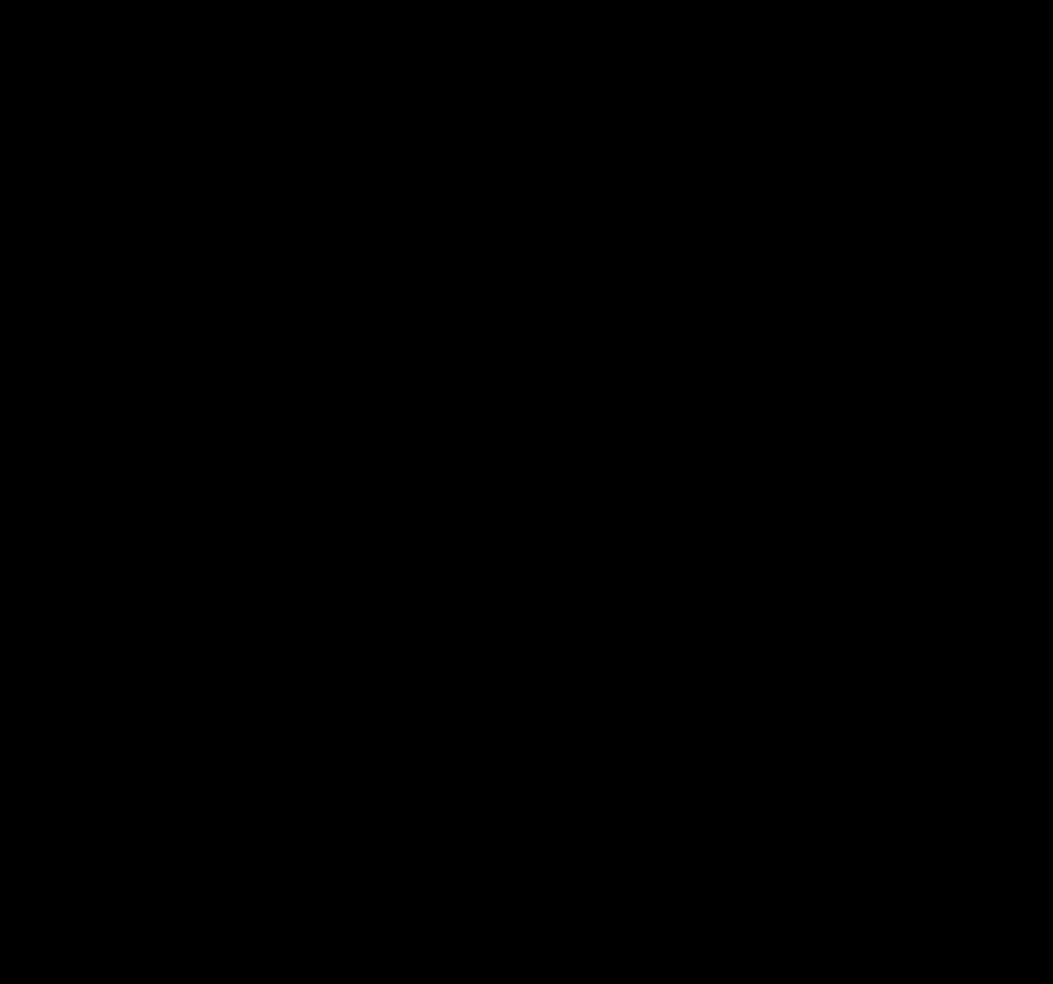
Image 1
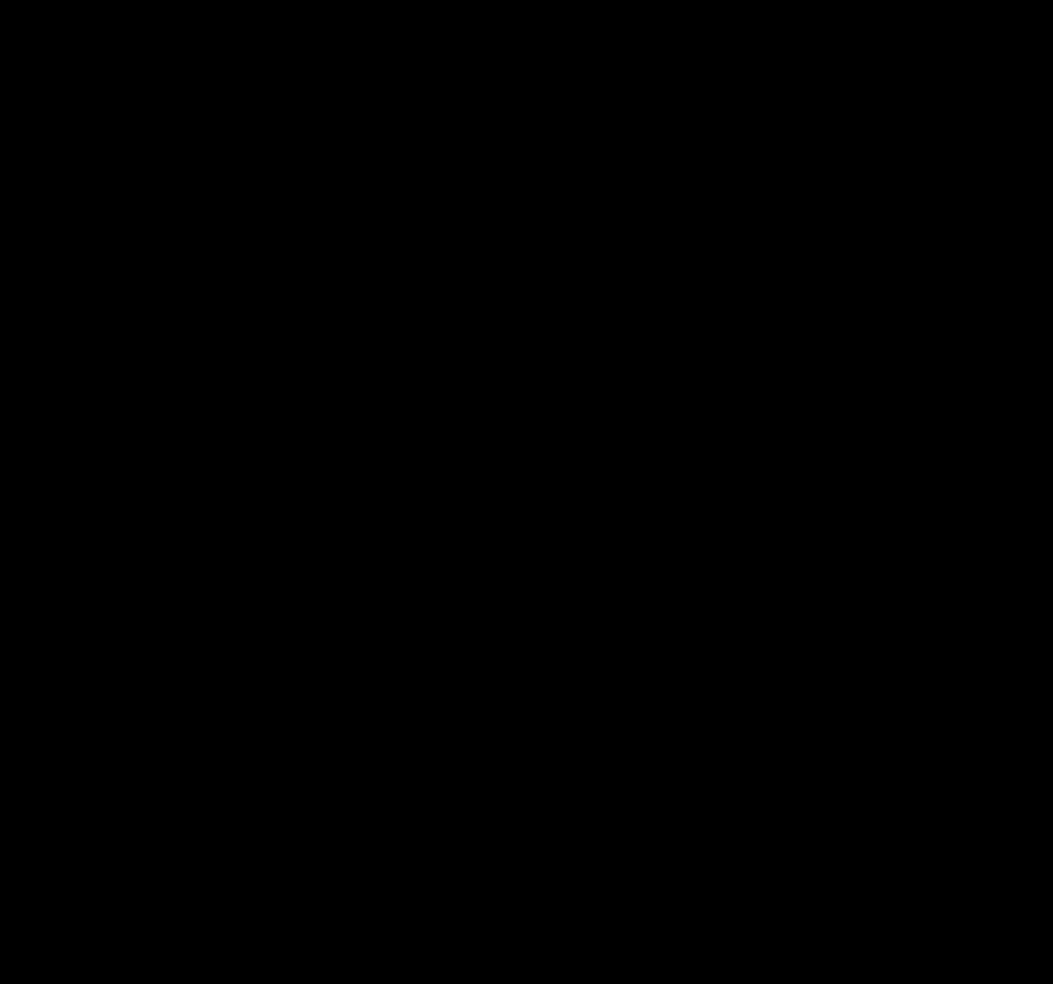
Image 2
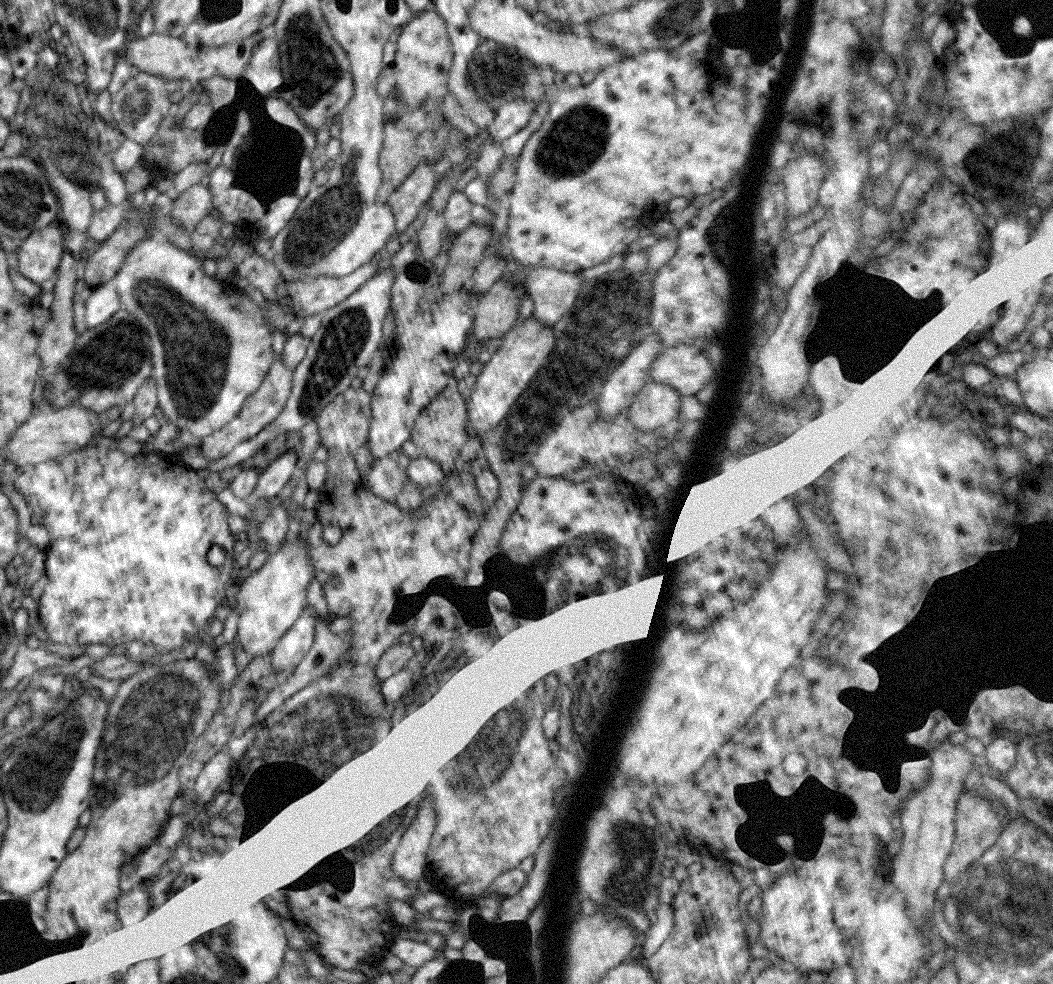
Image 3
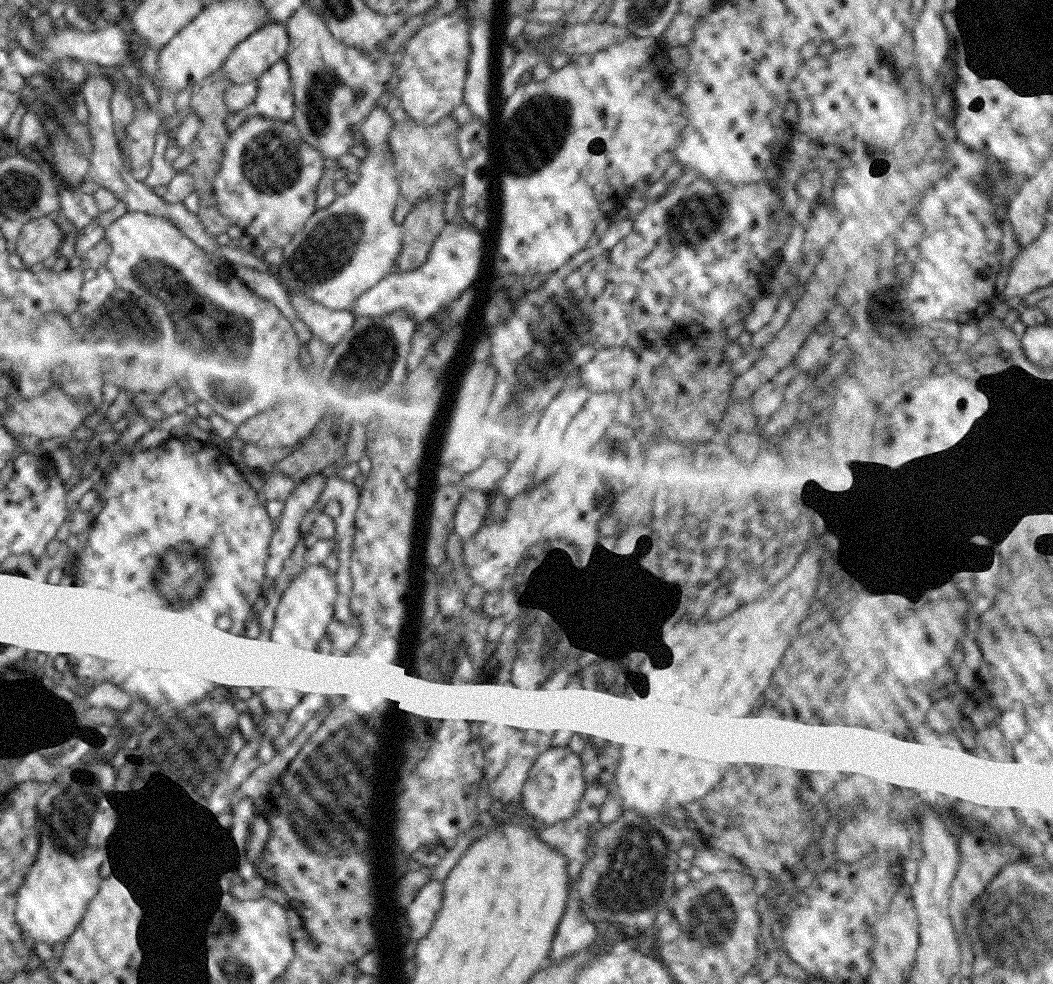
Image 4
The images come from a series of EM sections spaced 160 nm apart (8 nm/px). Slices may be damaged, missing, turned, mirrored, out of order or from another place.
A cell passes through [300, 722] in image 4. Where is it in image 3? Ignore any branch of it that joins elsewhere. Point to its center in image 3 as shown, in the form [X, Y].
[294, 646]

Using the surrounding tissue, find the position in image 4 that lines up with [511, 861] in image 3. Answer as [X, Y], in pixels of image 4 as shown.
[420, 830]

